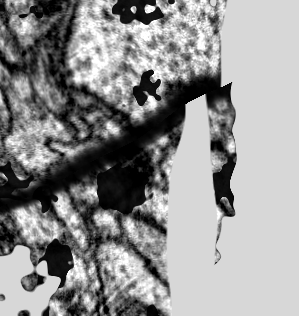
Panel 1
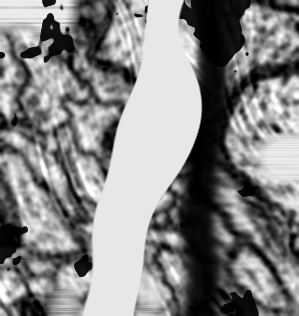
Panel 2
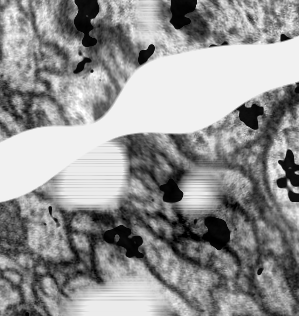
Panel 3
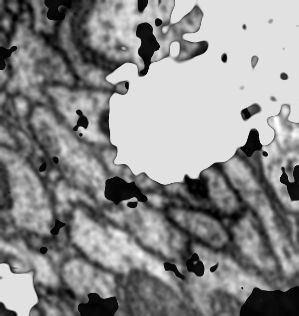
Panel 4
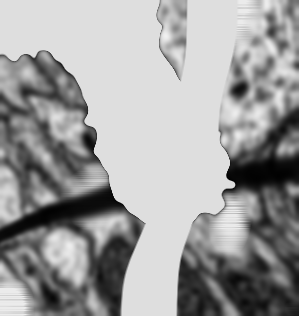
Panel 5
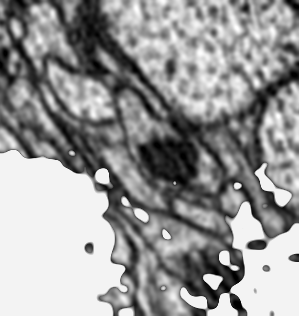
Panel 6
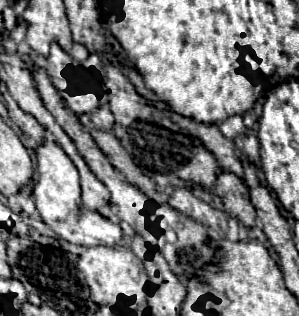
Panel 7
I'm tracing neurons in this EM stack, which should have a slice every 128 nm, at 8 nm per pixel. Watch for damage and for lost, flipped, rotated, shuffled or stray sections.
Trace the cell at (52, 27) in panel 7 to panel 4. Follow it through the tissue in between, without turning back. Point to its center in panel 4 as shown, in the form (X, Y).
(33, 62)

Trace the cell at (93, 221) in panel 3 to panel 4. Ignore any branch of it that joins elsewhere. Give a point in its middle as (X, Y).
(64, 193)

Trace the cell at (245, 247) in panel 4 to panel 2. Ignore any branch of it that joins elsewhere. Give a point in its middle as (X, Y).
(257, 278)

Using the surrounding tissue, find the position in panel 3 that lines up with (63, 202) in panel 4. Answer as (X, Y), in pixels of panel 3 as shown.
(70, 217)

